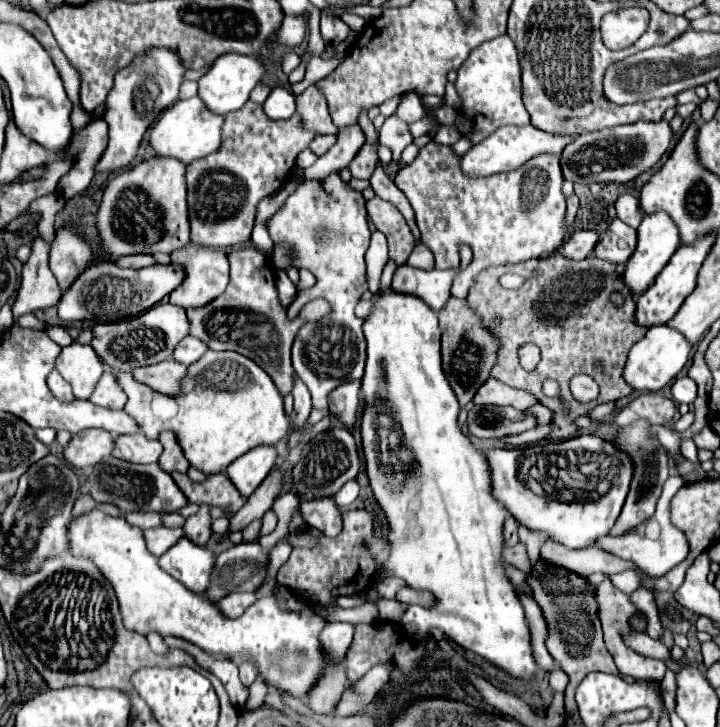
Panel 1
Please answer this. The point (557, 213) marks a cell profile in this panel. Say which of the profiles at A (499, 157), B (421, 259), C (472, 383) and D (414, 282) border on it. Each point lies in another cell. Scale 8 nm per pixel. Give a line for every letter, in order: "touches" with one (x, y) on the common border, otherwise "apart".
A: touches (503, 171)
B: touches (431, 253)
C: touches (458, 297)
D: touches (453, 278)

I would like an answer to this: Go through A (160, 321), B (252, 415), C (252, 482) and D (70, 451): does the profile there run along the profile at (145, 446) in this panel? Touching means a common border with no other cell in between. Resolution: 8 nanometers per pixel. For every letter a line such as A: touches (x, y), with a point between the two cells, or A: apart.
A: apart
B: touches (148, 437)
C: apart
D: touches (114, 445)

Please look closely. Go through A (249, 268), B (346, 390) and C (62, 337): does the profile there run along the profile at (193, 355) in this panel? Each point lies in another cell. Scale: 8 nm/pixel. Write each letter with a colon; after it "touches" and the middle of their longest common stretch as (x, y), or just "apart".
A: touches (200, 339)
B: apart
C: apart

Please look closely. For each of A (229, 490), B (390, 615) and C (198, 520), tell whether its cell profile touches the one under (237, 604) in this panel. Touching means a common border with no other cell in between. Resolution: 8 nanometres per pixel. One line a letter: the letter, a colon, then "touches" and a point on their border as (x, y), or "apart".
A: apart
B: apart
C: apart

